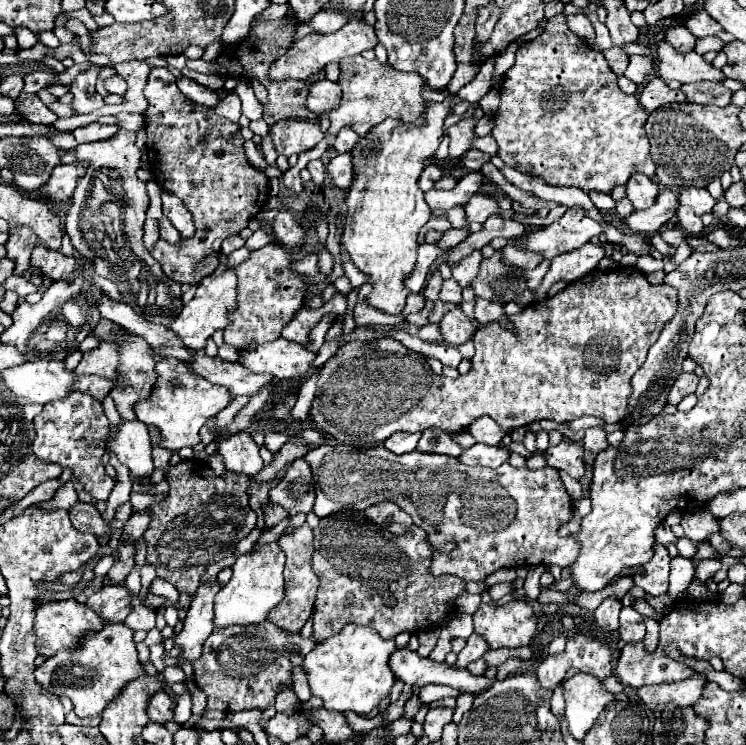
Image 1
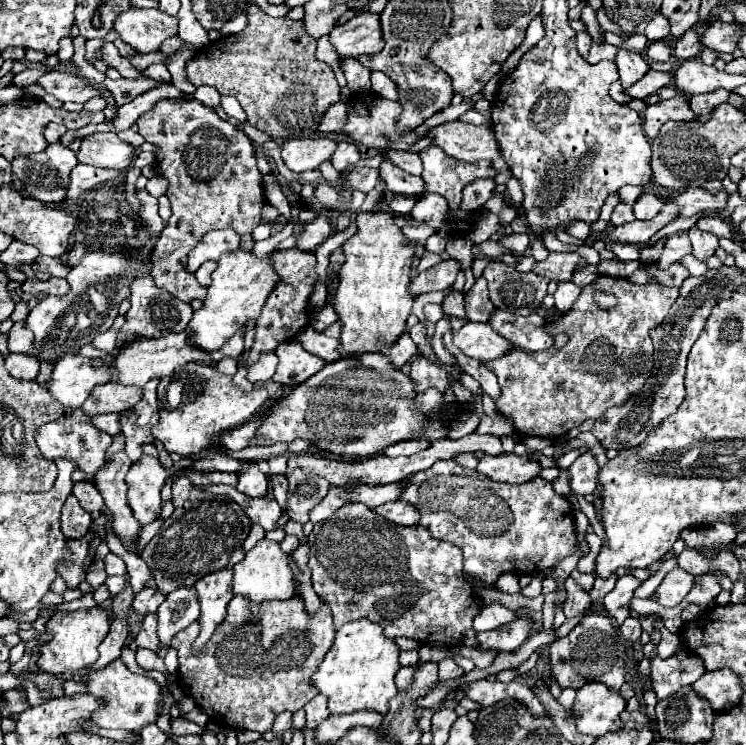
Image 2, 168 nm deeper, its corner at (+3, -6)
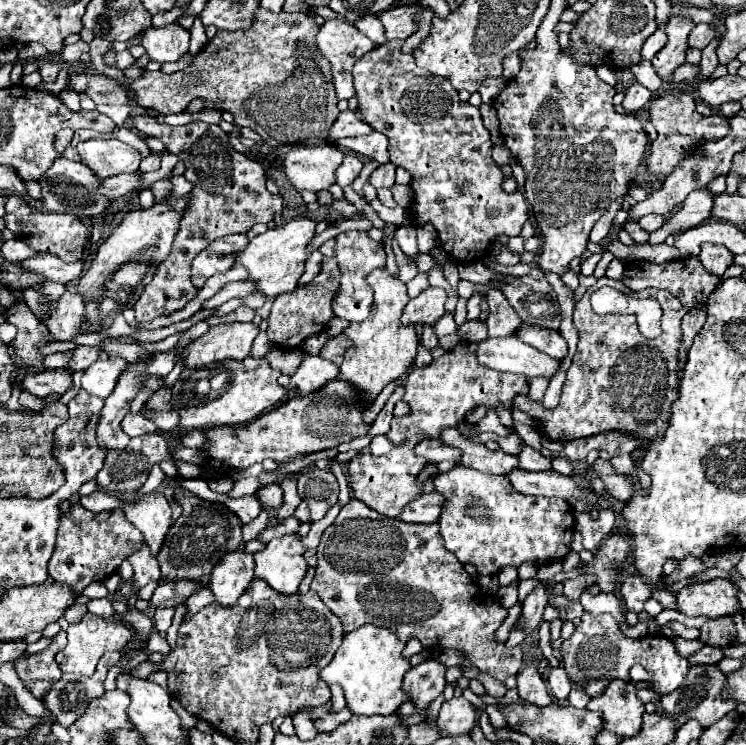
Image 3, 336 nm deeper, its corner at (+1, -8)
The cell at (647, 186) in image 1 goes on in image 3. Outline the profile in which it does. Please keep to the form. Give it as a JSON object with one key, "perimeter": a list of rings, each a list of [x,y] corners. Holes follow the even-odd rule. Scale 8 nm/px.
{"perimeter":[[[647,214],[647,216],[643,216],[643,218],[639,220],[639,226],[641,226],[645,232],[655,232],[657,228],[663,226],[663,222],[665,222],[663,216],[659,216],[659,214]]]}

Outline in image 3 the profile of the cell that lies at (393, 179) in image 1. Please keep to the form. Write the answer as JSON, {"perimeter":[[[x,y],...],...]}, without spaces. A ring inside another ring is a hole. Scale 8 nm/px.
{"perimeter":[[[373,270],[367,276],[367,282],[375,292],[373,310],[367,320],[359,324],[351,324],[343,332],[355,344],[355,348],[347,350],[345,362],[341,364],[341,372],[337,378],[343,382],[351,382],[363,404],[371,406],[387,384],[399,380],[403,374],[409,372],[417,354],[419,340],[413,326],[401,324],[401,312],[409,300],[405,284],[399,278],[393,278],[387,270]]]}

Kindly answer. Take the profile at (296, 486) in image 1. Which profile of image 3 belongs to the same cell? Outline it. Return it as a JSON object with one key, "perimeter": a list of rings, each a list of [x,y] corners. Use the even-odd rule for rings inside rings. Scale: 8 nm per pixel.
{"perimeter":[[[311,466],[299,474],[297,490],[301,500],[309,504],[311,520],[321,520],[327,510],[337,504],[339,484],[331,470],[319,470]]]}

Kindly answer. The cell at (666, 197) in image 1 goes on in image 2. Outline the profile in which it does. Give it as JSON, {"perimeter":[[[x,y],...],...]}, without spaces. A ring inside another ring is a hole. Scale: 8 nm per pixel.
{"perimeter":[[[691,186],[683,194],[679,194],[673,204],[681,204],[679,218],[689,218],[689,216],[713,216],[719,208],[725,206],[725,200],[727,200],[725,192],[711,196],[701,186]]]}

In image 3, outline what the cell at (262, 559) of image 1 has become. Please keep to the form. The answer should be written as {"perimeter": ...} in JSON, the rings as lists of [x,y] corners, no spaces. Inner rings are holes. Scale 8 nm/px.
{"perimeter":[[[297,534],[271,540],[263,552],[253,554],[257,564],[255,576],[267,580],[281,594],[295,594],[309,568],[303,558],[305,550]]]}

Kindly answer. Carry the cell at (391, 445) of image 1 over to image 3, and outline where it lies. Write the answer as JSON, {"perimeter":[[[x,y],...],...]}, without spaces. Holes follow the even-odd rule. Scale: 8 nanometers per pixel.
{"perimeter":[[[423,440],[421,444],[415,446],[415,454],[423,456],[435,464],[439,464],[443,460],[451,460],[455,464],[461,464],[461,450],[455,446],[449,446],[441,440]]]}

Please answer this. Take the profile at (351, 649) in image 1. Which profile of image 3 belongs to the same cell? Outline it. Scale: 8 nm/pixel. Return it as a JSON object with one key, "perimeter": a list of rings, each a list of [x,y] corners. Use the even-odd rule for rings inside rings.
{"perimeter":[[[367,624],[351,634],[345,634],[343,644],[335,652],[331,664],[323,668],[321,678],[325,682],[337,682],[343,686],[347,708],[353,714],[389,716],[399,708],[399,704],[409,700],[409,696],[401,688],[403,676],[411,668],[409,660],[401,654],[403,648],[405,644],[399,642],[395,632],[391,632],[389,628],[377,628],[373,624]]]}

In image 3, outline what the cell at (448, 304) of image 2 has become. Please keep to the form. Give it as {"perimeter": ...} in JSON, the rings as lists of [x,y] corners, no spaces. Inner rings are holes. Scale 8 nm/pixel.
{"perimeter":[[[475,320],[475,322],[465,322],[461,328],[459,328],[459,332],[457,332],[459,336],[461,336],[461,340],[469,340],[469,342],[479,342],[479,340],[487,340],[487,326],[485,324],[481,324],[479,320]]]}

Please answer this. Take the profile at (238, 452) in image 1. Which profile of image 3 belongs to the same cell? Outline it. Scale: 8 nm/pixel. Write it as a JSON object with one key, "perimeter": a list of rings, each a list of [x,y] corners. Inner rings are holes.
{"perimeter":[[[277,484],[265,486],[257,492],[257,498],[267,506],[267,508],[279,508],[283,504],[283,490]]]}

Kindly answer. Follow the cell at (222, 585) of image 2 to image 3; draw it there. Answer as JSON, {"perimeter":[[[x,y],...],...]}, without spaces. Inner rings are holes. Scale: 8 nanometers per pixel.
{"perimeter":[[[245,550],[231,552],[231,556],[223,556],[223,560],[219,560],[209,576],[209,588],[221,606],[237,602],[255,576],[253,568],[253,554],[247,554]]]}

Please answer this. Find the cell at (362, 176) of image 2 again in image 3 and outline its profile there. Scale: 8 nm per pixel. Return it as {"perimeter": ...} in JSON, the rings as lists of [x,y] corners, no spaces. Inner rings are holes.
{"perimeter":[[[387,162],[387,164],[381,164],[369,178],[369,182],[375,186],[375,188],[391,188],[395,184],[395,170],[397,166]]]}

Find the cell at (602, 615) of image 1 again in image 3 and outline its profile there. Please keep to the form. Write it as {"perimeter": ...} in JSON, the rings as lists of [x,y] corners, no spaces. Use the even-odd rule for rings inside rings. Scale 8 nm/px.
{"perimeter":[[[637,574],[637,576],[629,576],[621,588],[619,588],[621,598],[625,600],[625,608],[633,610],[633,612],[641,612],[645,600],[651,598],[651,586]]]}

